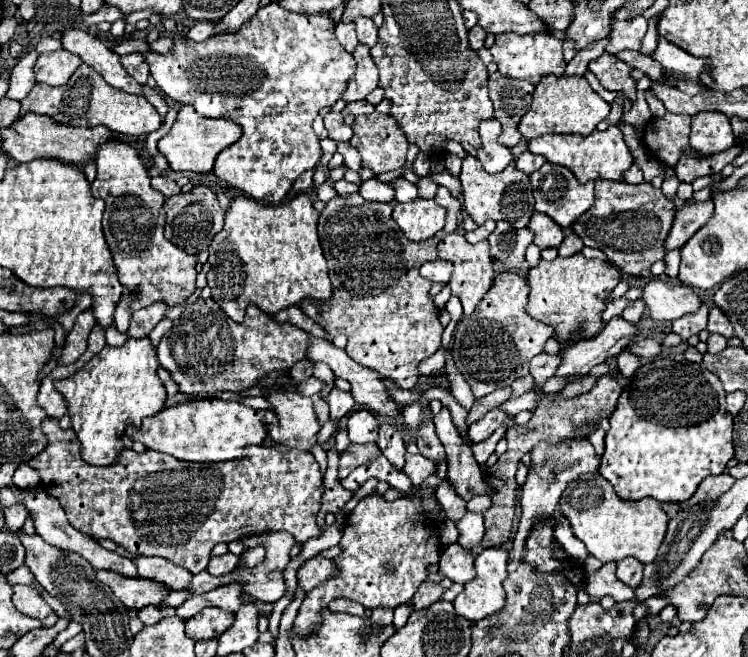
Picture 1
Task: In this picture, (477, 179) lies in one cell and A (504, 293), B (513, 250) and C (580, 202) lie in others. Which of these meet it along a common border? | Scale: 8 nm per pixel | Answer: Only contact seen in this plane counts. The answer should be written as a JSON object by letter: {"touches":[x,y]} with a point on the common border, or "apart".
{"A":"apart","B":{"touches":[511,224]},"C":{"touches":[532,193]}}

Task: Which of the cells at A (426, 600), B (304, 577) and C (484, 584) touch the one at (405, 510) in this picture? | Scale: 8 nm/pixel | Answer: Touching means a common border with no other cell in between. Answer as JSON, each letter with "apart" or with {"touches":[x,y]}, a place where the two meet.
{"A":{"touches":[416,590]},"B":{"touches":[327,579]},"C":"apart"}

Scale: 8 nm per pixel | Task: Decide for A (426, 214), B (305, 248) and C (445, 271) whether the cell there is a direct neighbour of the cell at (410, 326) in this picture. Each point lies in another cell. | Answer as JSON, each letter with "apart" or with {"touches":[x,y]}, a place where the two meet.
{"A":{"touches":[426,238]},"B":{"touches":[326,265]},"C":{"touches":[421,266]}}

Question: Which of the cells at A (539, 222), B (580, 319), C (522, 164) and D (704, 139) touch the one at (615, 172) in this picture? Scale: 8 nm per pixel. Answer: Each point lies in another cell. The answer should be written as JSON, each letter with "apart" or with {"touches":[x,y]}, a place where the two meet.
{"A":"apart","B":"apart","C":{"touches":[538,154]},"D":"apart"}

